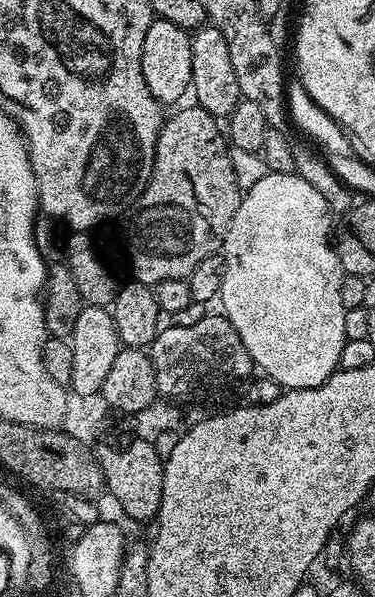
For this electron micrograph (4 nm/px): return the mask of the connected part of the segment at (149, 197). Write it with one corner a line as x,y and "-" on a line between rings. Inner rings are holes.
184,106
162,121
155,144
153,171
137,195
135,205
128,211
129,219
125,222
125,254
133,273
130,275
145,286
153,287
159,280
188,279
199,260
222,249
225,234
241,203
243,191
235,180
235,168
231,168
230,147
222,123
202,106

